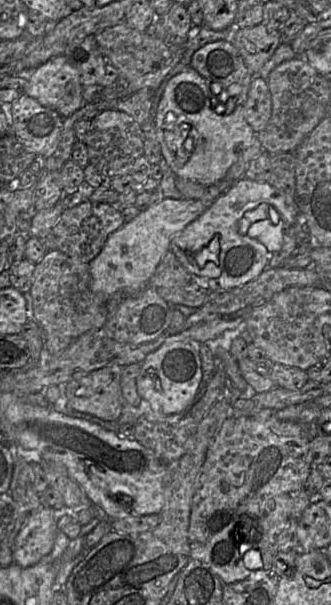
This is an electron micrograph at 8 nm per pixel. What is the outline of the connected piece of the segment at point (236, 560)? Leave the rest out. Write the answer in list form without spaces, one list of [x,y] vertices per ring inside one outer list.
[[[265,409],[251,417],[228,417],[221,426],[213,444],[211,445],[199,476],[198,489],[192,500],[190,514],[190,557],[191,559],[198,560],[204,565],[208,566],[219,577],[224,585],[242,581],[251,575],[251,569],[246,568],[244,565],[244,555],[241,556],[240,549],[258,551],[263,562],[262,568],[269,570],[269,573],[271,572],[271,567],[274,565],[274,560],[278,553],[277,538],[279,534],[288,526],[289,521],[292,518],[293,493],[304,490],[305,482],[311,471],[309,451],[310,440],[307,437],[307,433],[304,431],[304,427],[297,422],[278,419],[275,415],[275,412],[276,411],[271,409]]]

